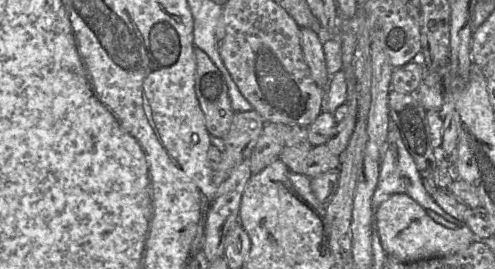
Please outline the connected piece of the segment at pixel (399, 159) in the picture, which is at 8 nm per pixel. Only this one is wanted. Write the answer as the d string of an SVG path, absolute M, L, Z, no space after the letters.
M386 140L378 182L372 196L373 216L385 200L399 193L408 195L425 210L432 210L448 222L458 226L466 225L446 213L425 191L416 164L401 141L396 140L389 144Z

